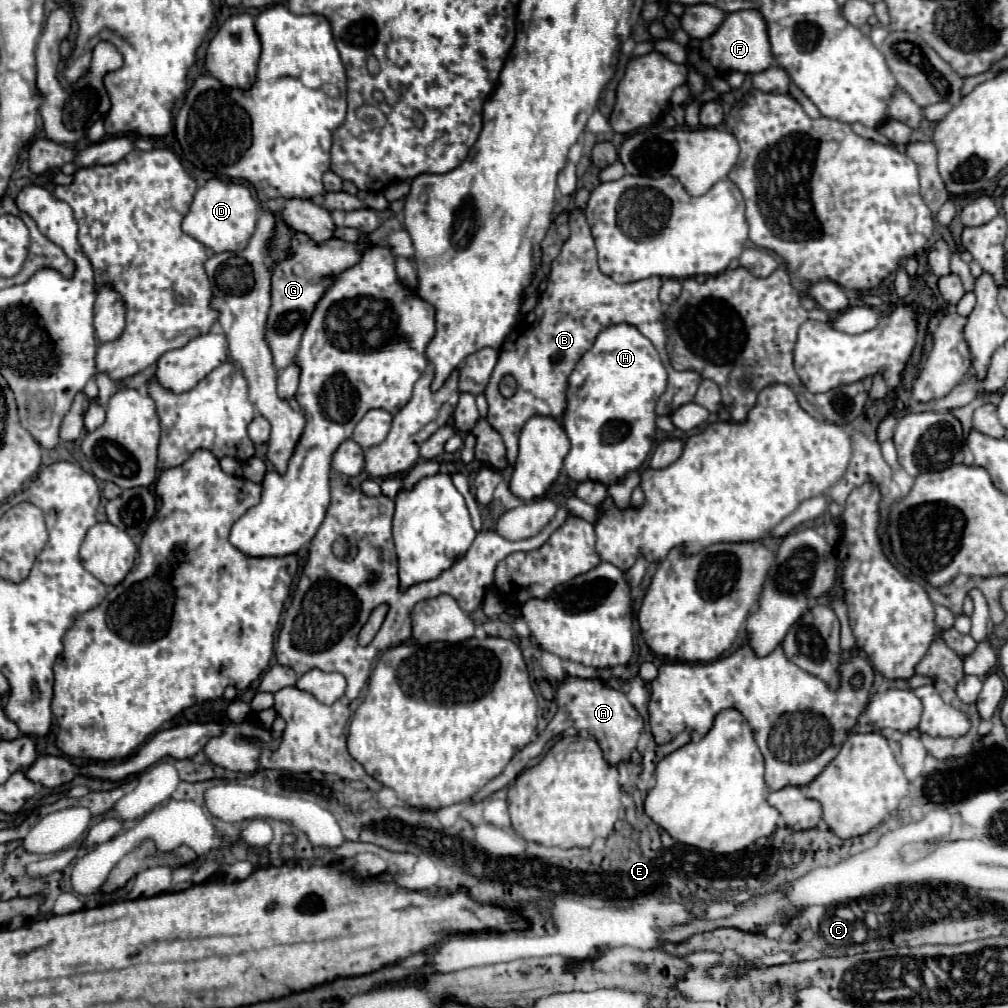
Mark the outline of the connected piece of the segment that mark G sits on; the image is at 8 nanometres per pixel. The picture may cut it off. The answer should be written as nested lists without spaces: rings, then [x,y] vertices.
[[[292,231],[292,259],[276,261],[272,265],[272,303],[266,323],[266,339],[272,351],[276,371],[288,367],[298,349],[300,337],[306,329],[306,323],[314,311],[316,301],[322,297],[326,287],[332,283],[332,277],[360,261],[360,245],[346,241],[324,241],[314,243],[308,235]]]

